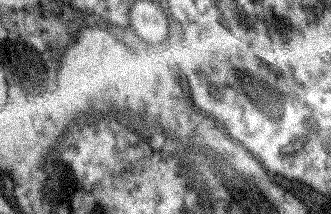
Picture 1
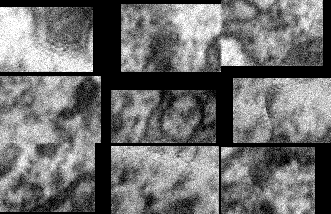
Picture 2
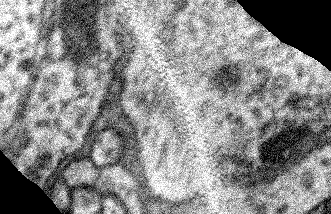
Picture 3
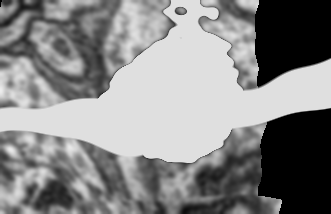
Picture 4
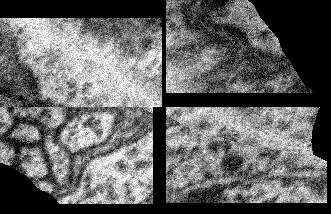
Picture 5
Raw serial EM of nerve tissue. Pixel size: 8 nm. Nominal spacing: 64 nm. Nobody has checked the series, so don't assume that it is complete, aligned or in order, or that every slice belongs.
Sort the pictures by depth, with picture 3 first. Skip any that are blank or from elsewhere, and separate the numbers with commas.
3, 1, 2, 5, 4

